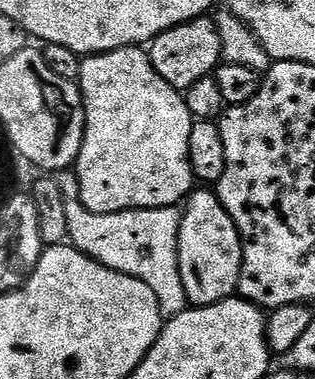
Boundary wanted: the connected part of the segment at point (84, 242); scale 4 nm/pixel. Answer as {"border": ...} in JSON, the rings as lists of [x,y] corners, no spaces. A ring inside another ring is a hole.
{"border":[[[60,173],[57,181],[65,196],[65,216],[69,220],[67,237],[70,245],[110,270],[149,284],[149,288],[153,288],[153,296],[157,296],[157,304],[164,319],[177,316],[182,310],[188,309],[185,284],[181,284],[179,271],[179,225],[183,215],[176,207],[162,206],[152,210],[94,214],[79,199],[79,179],[74,173]]]}

